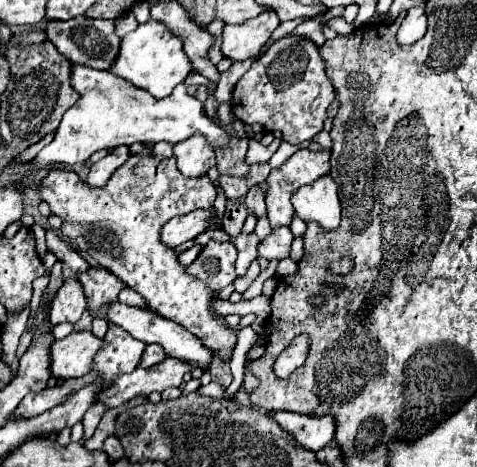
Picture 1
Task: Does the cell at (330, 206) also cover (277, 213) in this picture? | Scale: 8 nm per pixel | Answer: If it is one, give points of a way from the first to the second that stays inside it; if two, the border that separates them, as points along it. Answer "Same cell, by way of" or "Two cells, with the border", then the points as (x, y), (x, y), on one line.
Two cells, with the border (295, 215), (295, 210), (291, 203), (292, 194), (300, 186), (312, 183), (320, 178), (321, 175), (330, 173)

